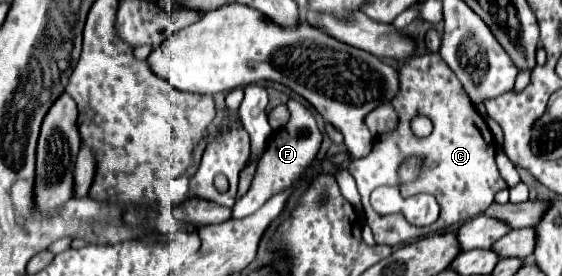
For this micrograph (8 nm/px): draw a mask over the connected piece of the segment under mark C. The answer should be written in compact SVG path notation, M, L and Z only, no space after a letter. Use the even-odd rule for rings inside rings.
M422 54L412 58L412 62L404 62L404 66L400 66L400 94L396 94L396 98L392 100L394 110L398 112L398 126L392 132L380 134L374 138L374 148L366 158L360 160L352 160L348 164L350 174L356 178L358 184L358 192L362 196L362 206L366 212L366 220L374 232L374 240L376 244L386 244L386 246L398 246L404 244L410 238L420 238L426 236L430 232L438 232L444 230L452 224L458 222L466 222L474 216L484 214L484 210L494 202L494 194L498 190L508 188L506 180L500 176L498 168L496 168L496 144L494 144L494 136L490 134L486 120L478 114L478 110L474 108L474 104L470 102L468 94L464 92L463 86L460 86L460 80L456 78L456 74L452 74L452 70L448 70L448 64L438 56L438 54ZM416 114L424 114L432 120L434 124L434 132L428 138L416 138L410 130L410 120ZM408 158L420 158L422 160L422 168L420 168L420 178L416 178L416 182L408 182L402 184L398 178L398 170L400 170L400 162L406 162ZM378 186L398 186L400 194L406 198L410 194L432 194L436 198L436 202L440 204L440 218L432 224L432 226L412 226L408 224L408 220L402 214L378 214L374 212L374 208L370 206L370 194L374 188Z

